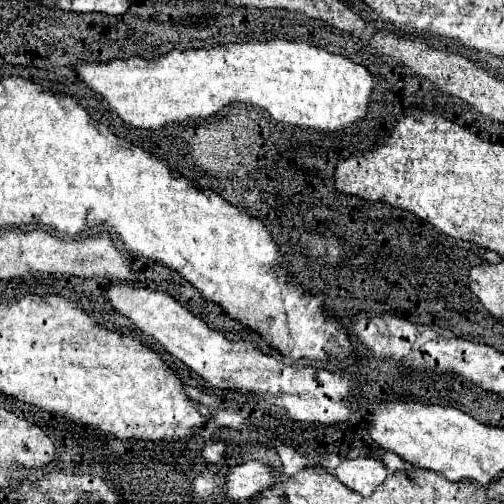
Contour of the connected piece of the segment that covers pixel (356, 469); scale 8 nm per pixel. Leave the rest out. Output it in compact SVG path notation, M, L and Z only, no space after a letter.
M376 458L344 460L336 468L336 478L350 490L362 496L372 496L376 486L380 486L386 480L386 468Z

